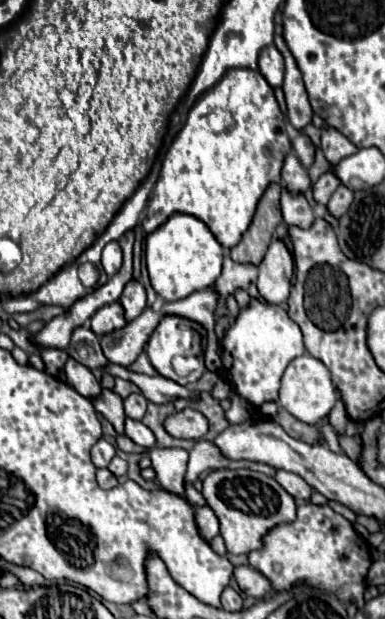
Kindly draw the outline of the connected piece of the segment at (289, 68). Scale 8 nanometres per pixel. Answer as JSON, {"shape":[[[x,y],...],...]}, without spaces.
{"shape":[[[275,36],[275,46],[279,48],[279,52],[285,58],[285,82],[283,82],[283,92],[285,92],[285,100],[287,100],[287,116],[289,122],[301,130],[303,126],[307,126],[311,122],[311,106],[309,106],[309,98],[303,86],[303,78],[301,72],[297,68],[295,58],[291,56],[283,36]]]}

